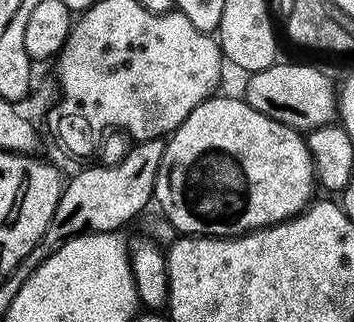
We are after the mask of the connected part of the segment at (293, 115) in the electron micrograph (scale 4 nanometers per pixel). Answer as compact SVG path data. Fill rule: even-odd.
M277 61L270 68L247 75L242 97L258 112L278 120L291 130L307 132L329 125L338 114L338 90L316 66L303 66L300 62Z

